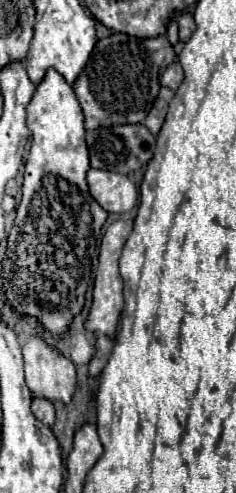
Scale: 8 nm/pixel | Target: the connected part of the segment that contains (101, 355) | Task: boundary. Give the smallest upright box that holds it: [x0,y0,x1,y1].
[90,336,112,376]

